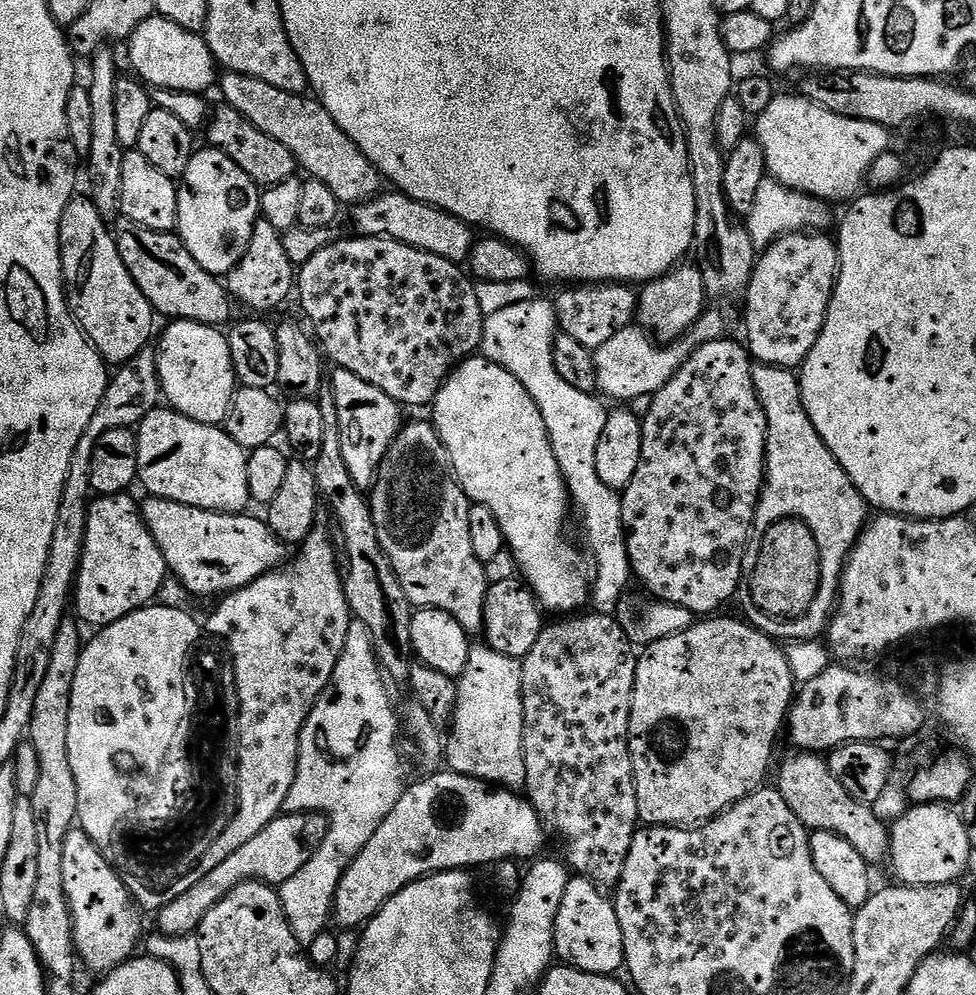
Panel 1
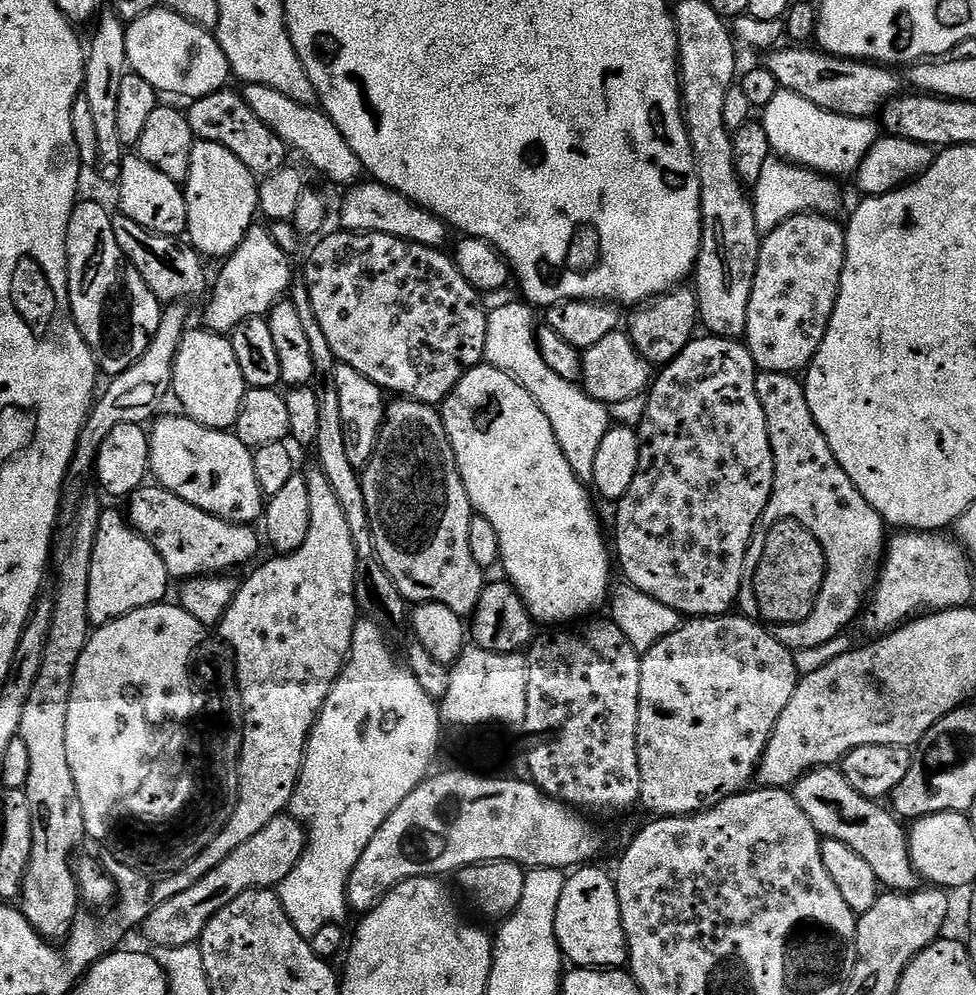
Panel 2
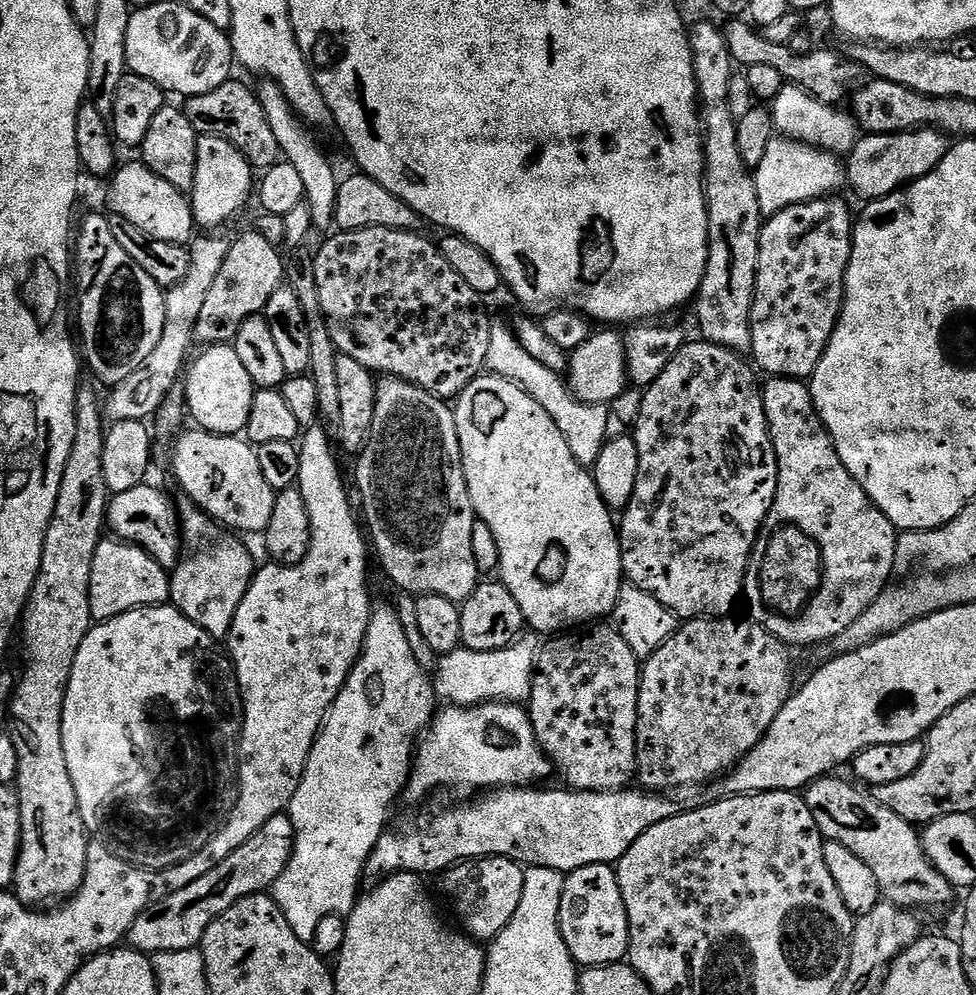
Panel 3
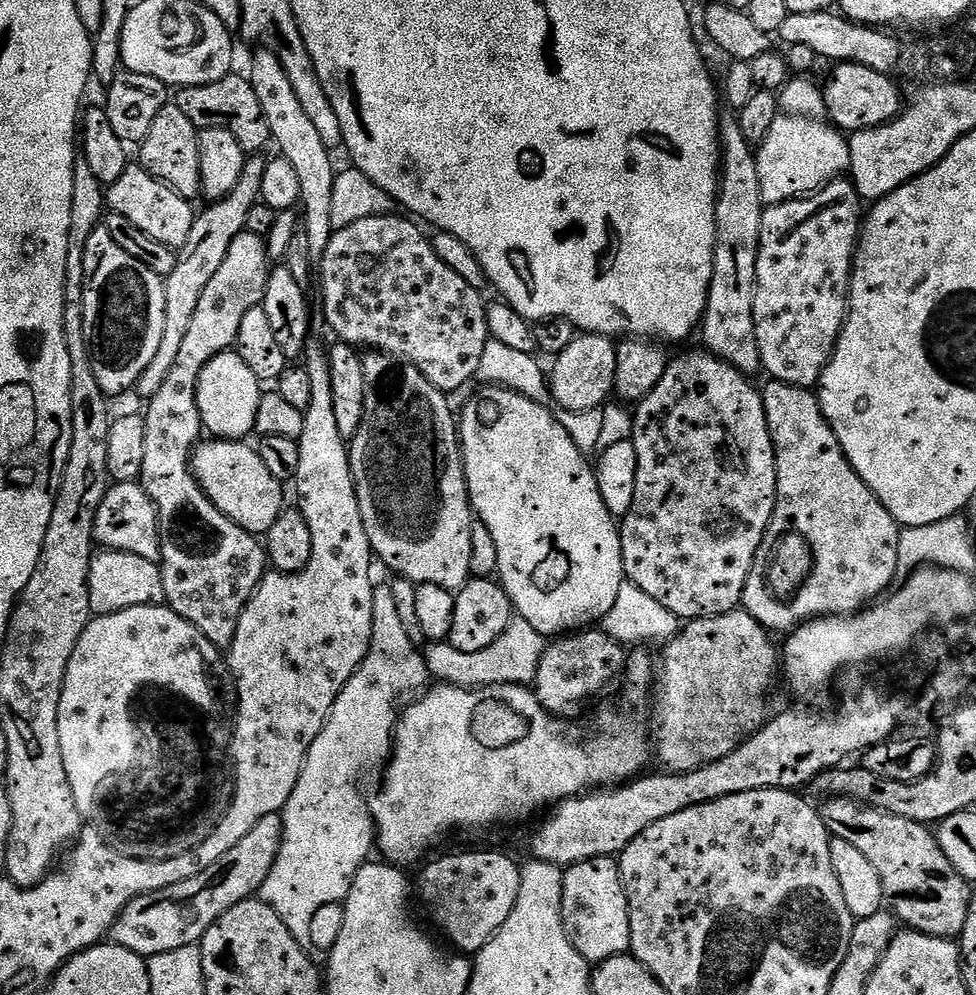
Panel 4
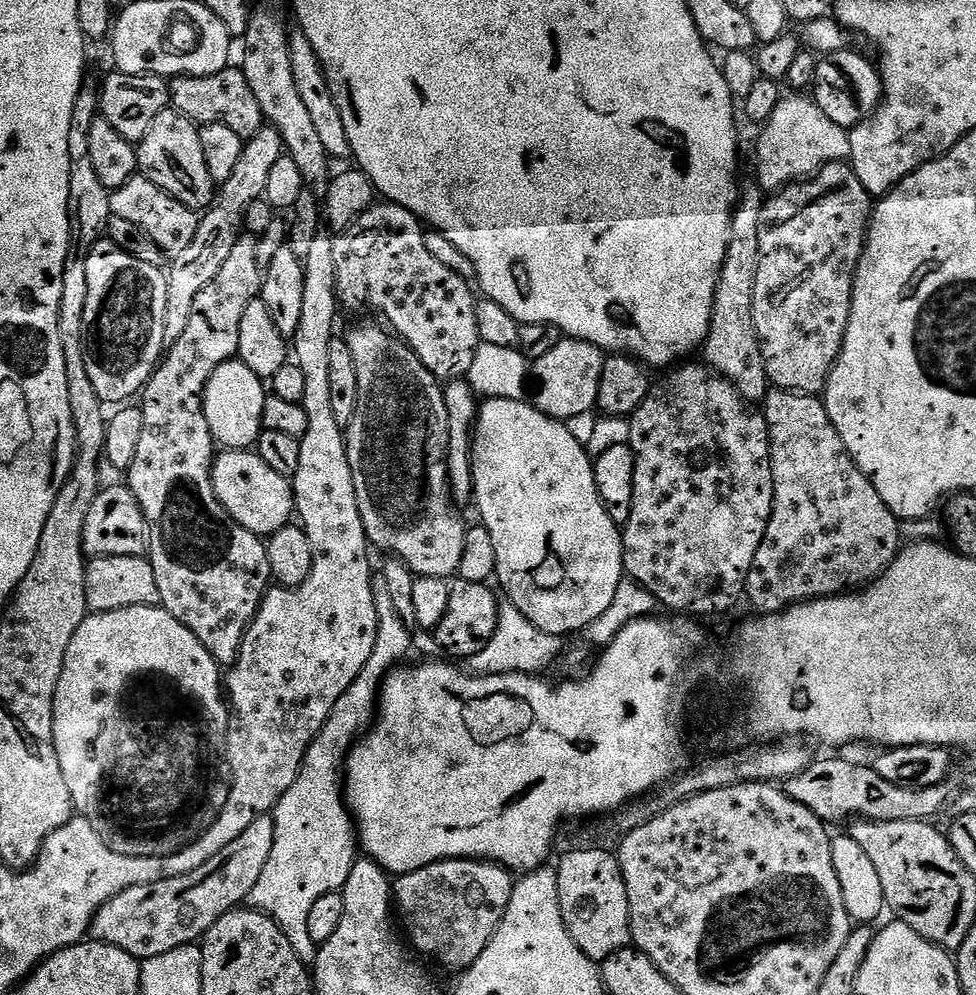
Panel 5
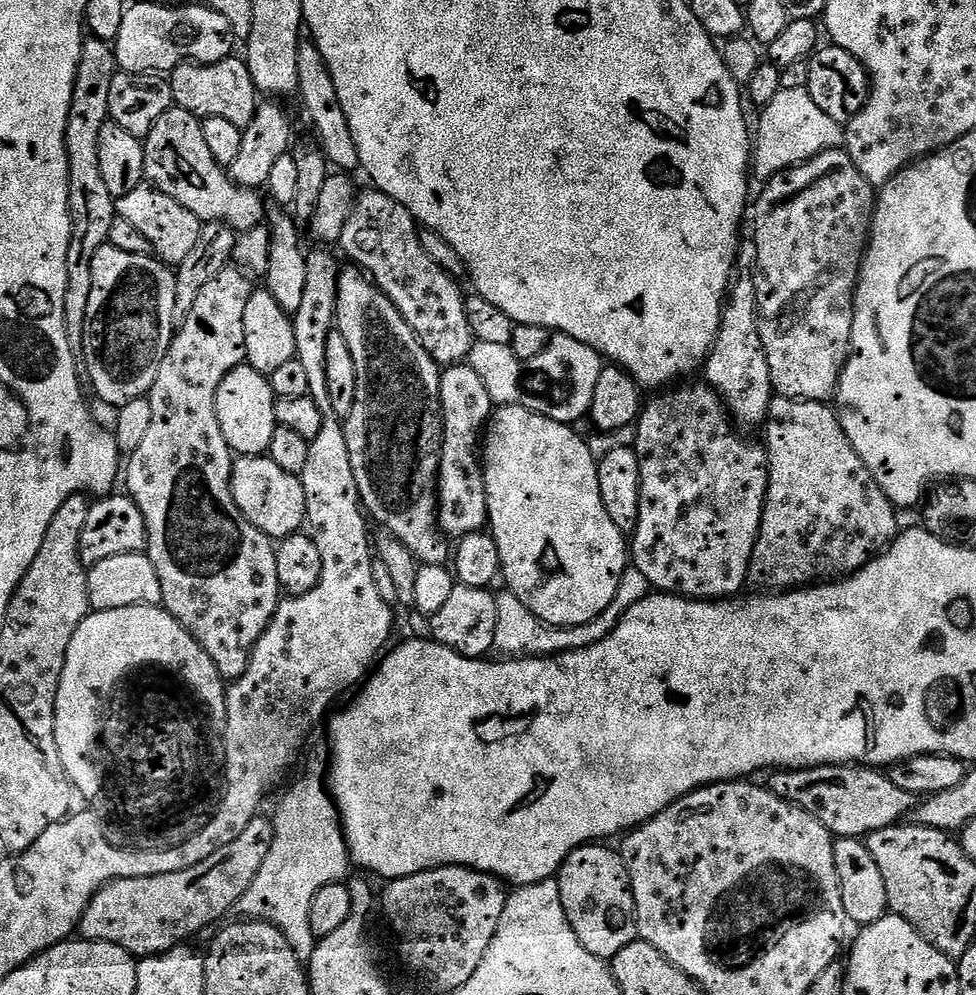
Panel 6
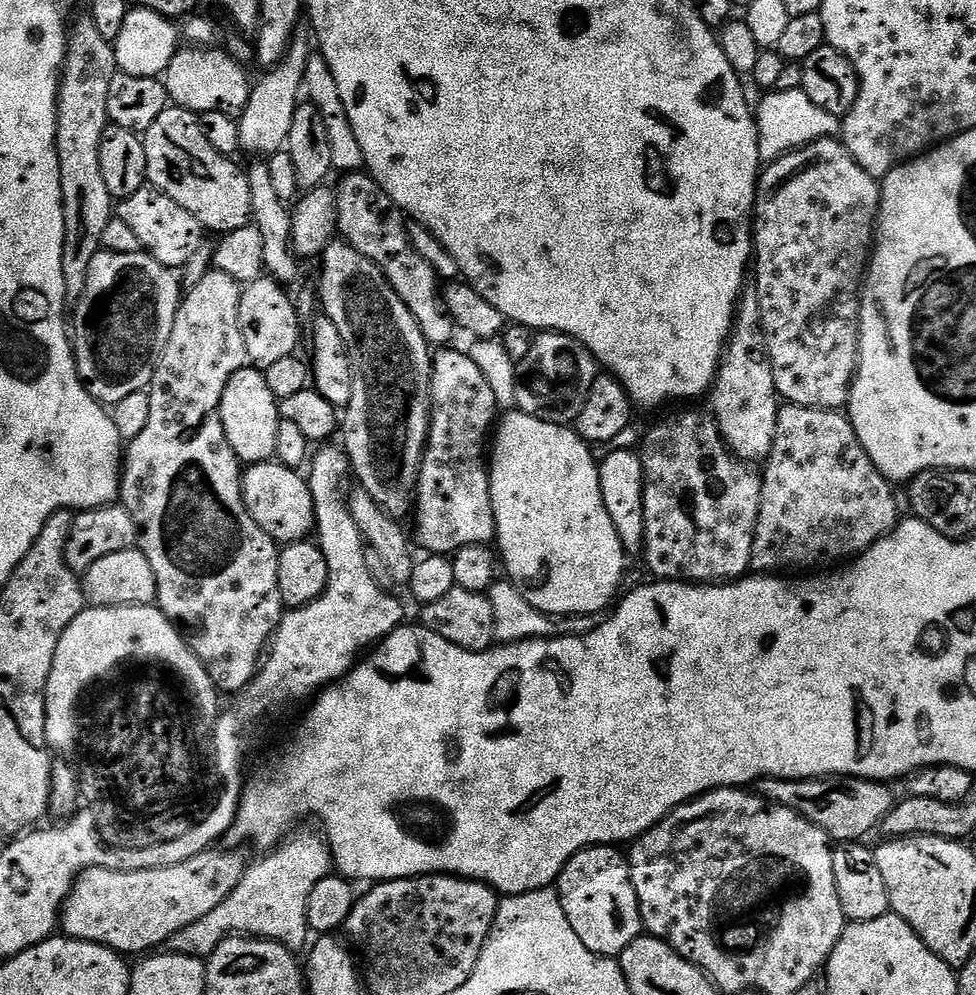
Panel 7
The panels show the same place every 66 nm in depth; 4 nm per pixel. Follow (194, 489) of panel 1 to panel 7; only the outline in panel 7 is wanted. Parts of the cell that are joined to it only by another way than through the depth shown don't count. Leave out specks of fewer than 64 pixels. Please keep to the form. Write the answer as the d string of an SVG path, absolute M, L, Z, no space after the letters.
M279 462L254 464L243 469L242 483L250 518L254 518L254 522L258 522L258 526L262 526L262 530L266 530L277 545L293 544L313 535L316 527L314 498L307 479L297 469L287 468Z

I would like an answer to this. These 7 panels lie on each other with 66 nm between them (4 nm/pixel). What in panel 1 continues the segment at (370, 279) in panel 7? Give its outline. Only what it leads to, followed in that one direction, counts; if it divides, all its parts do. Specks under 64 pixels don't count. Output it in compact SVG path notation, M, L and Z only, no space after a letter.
M427 419L424 420L416 420L413 424L405 423L401 427L386 454L386 458L380 463L380 468L376 471L376 481L373 482L370 489L374 530L378 530L378 542L386 554L386 558L390 558L394 574L398 578L402 590L406 590L406 598L411 602L413 609L433 608L434 610L446 610L446 614L450 614L450 618L457 620L458 626L462 626L462 630L466 630L470 634L480 634L484 631L484 607L486 606L486 594L490 583L489 569L476 557L474 545L470 542L470 514L468 513L470 501L468 495L456 480L456 473L452 471L452 463L442 438L436 433L435 427Z

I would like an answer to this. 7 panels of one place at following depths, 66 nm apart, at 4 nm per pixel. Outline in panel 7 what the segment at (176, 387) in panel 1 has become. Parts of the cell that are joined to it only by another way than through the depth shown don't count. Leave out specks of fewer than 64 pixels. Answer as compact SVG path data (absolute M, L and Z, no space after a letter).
M245 366L242 370L235 372L230 378L230 382L226 382L226 390L222 394L222 402L220 403L220 417L222 418L222 426L226 430L226 438L241 465L263 464L275 457L278 426L281 421L280 405L274 398L274 394L270 394L270 386L266 386L266 378L261 369L255 366Z

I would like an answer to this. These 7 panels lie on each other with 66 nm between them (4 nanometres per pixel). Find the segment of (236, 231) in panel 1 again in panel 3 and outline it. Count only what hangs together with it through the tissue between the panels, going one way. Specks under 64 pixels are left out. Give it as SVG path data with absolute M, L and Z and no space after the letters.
M197 135L196 138L196 169L190 199L192 213L197 225L204 230L220 230L227 220L232 220L248 204L248 195L254 192L254 169L248 160L226 138Z

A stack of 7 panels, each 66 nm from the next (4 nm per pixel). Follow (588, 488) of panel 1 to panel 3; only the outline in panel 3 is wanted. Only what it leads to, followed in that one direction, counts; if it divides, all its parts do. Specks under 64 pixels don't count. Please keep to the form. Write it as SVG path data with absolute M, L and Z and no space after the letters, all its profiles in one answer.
M496 322L492 325L490 350L486 350L486 368L491 375L506 378L522 390L526 390L526 394L530 394L530 398L534 398L534 402L538 402L538 406L542 406L542 410L546 410L546 414L550 414L550 418L556 420L558 430L562 430L566 438L566 446L570 446L574 458L583 468L591 469L592 465L598 462L598 454L604 441L610 436L609 409L602 404L578 402L569 391L565 377L554 370L546 370L546 366L542 366L538 358L530 358L530 354L522 350L522 342L518 342L516 333L507 323Z

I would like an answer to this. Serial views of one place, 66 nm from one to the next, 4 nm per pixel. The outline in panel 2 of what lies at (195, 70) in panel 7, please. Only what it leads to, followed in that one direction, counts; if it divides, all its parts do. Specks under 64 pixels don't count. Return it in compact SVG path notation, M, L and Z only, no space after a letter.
M221 90L212 92L208 96L197 96L186 108L186 115L190 122L190 130L196 140L218 142L218 146L226 146L242 166L250 169L257 178L268 176L279 168L285 167L287 156L290 156L288 145L270 130L250 106L246 106L243 95L239 91L228 92Z

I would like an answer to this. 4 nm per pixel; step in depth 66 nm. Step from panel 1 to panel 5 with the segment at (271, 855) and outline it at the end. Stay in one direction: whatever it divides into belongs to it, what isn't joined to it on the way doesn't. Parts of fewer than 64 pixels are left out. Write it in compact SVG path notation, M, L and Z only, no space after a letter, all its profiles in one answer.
M271 815L260 816L252 823L250 830L246 830L246 834L234 838L226 850L218 850L218 854L214 854L206 866L198 866L194 874L182 874L182 878L166 878L150 886L132 886L130 890L122 890L122 894L110 898L110 902L106 902L94 918L90 929L91 939L118 946L141 962L158 958L158 954L166 954L166 950L197 943L208 933L210 926L218 922L218 918L247 901L250 890L254 890L258 878L262 878L262 870L266 870L270 850L274 850L274 822Z

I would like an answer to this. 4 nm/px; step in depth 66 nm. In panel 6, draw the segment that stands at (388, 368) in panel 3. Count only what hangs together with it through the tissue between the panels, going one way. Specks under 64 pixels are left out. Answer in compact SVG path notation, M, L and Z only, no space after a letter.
M374 187L365 188L365 192L363 189L357 195L350 216L346 218L346 226L340 235L339 251L344 251L352 259L349 261L367 273L372 283L383 290L390 302L394 302L398 314L406 318L410 330L414 330L414 334L436 364L451 366L465 363L472 349L474 337L470 330L470 318L466 314L466 292L460 289L461 281L446 274L446 270L442 270L442 266L438 266L438 262L434 262L434 258L430 258L430 254L422 250L421 229L410 210L406 210L406 206L394 202L394 198L382 194Z

